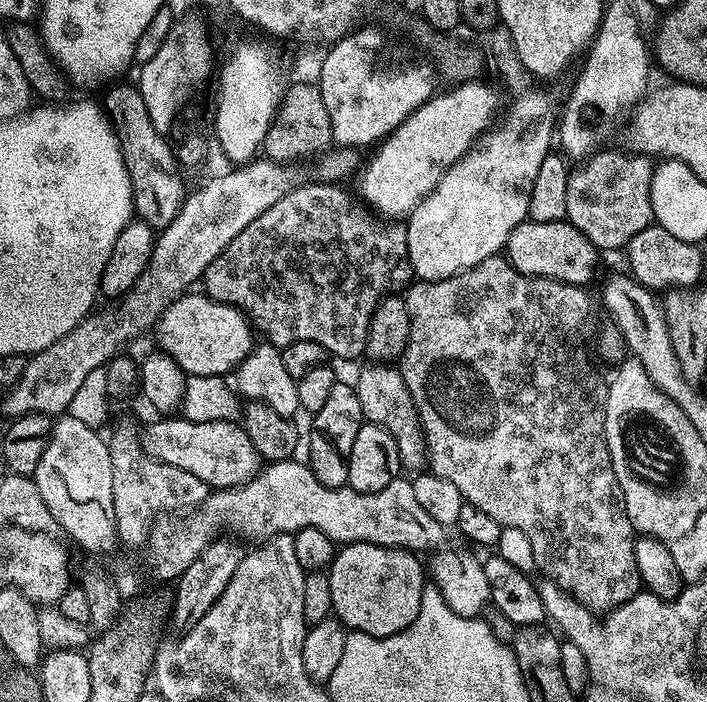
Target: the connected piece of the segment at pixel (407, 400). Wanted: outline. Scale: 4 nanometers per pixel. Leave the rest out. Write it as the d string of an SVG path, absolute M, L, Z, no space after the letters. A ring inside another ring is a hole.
M368 362L365 368L354 379L356 397L362 402L362 414L370 424L382 426L394 438L398 446L400 463L405 469L423 465L426 460L424 450L424 432L420 429L418 410L414 406L414 398L410 398L410 390L406 390L406 382L402 378L399 367L388 362Z

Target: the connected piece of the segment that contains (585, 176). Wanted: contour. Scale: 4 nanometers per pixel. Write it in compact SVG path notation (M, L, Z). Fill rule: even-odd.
M635 151L603 152L590 156L578 172L573 171L566 186L566 220L584 235L596 250L602 248L623 249L636 234L654 224L652 203L650 202L650 182L652 181L653 161Z

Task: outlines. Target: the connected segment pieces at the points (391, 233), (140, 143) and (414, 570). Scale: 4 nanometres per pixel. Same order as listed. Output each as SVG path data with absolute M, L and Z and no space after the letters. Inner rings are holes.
M304 184L301 188L300 185L294 186L279 202L274 202L274 206L270 206L270 210L266 210L266 214L258 214L258 218L254 218L254 222L250 222L250 226L246 226L246 230L242 230L242 234L238 234L238 238L234 238L234 242L230 242L230 246L226 246L226 250L222 250L222 254L218 254L218 258L214 258L214 262L210 262L210 266L204 271L202 277L203 291L210 299L234 306L247 314L251 321L258 328L260 326L261 330L268 335L267 343L277 349L290 346L294 342L318 342L318 346L325 353L333 352L334 355L341 356L344 360L352 360L355 356L363 357L370 318L376 309L376 303L384 298L391 289L388 287L403 272L409 271L407 227L400 222L387 224L390 225L372 223L352 206L342 189L335 188L332 184Z
M135 83L114 85L102 99L102 109L120 143L120 153L132 187L135 215L153 230L170 226L186 197L183 184L168 169L168 163L174 160L173 145L164 141L167 140L165 133L154 130L154 122L150 122L150 114L146 114L146 102L142 102L142 94Z
M345 544L337 551L336 557L332 560L332 567L327 569L328 581L330 582L330 598L332 599L332 612L337 620L344 625L345 629L353 632L365 632L371 636L393 636L398 634L404 628L409 628L414 622L414 618L418 618L418 610L422 602L422 594L426 587L424 581L424 572L426 576L426 568L420 565L421 557L413 554L403 548L383 548L377 544Z

